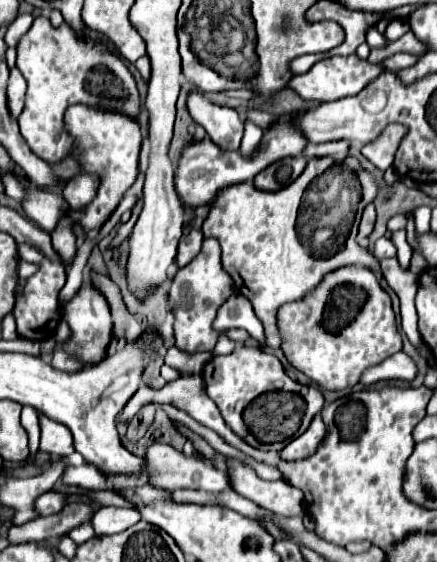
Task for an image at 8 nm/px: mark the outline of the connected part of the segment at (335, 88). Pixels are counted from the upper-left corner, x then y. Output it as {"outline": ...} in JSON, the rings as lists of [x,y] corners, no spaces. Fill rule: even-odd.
{"outline":[[[397,52],[395,56],[385,58],[381,64],[371,64],[369,60],[361,60],[361,58],[357,58],[357,54],[351,54],[351,56],[333,56],[333,58],[325,58],[325,60],[317,62],[309,72],[305,72],[301,76],[295,76],[289,86],[301,98],[305,98],[309,102],[331,102],[331,100],[339,100],[339,98],[347,98],[347,96],[359,94],[383,70],[409,68],[417,60],[419,60],[419,56],[417,54],[409,54],[409,52]]]}

